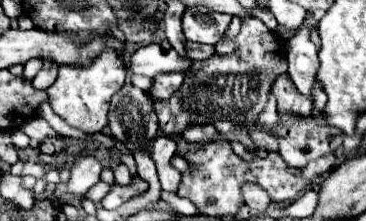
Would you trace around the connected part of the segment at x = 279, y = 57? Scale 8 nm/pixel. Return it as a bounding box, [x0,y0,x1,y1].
[154,18,288,136]

